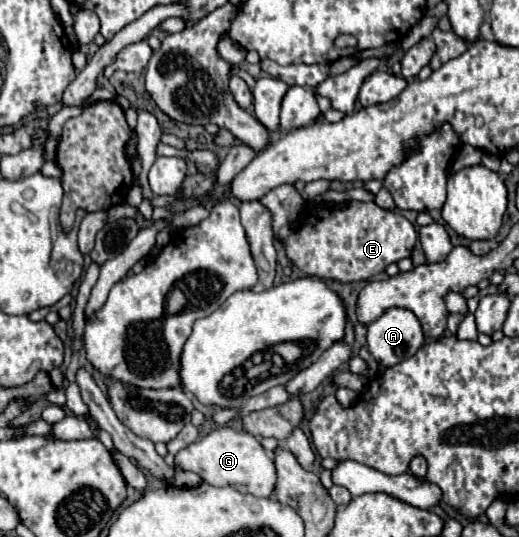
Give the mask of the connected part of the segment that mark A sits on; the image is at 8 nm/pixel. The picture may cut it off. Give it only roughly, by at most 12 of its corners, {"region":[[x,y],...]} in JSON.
{"region":[[388,308],[368,326],[380,364],[394,366],[424,346],[412,310]]}

